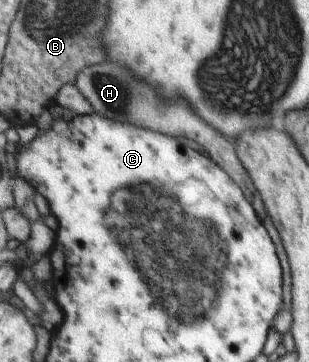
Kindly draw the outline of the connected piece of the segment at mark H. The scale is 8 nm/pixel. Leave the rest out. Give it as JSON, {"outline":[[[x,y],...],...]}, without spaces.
{"outline":[[[105,62],[83,67],[77,74],[74,85],[97,114],[108,116],[109,119],[137,125],[139,128],[164,133],[170,137],[180,136],[194,140],[207,151],[208,156],[214,163],[232,177],[235,184],[244,192],[249,203],[256,203],[257,192],[252,179],[249,178],[244,165],[237,160],[231,142],[227,142],[227,136],[221,136],[221,132],[217,132],[213,126],[205,124],[196,113],[187,108],[185,102],[177,100],[173,104],[163,106],[153,96],[153,92],[145,84],[131,78],[131,74],[127,70],[119,70],[117,66],[111,66],[111,64],[105,64]]]}

